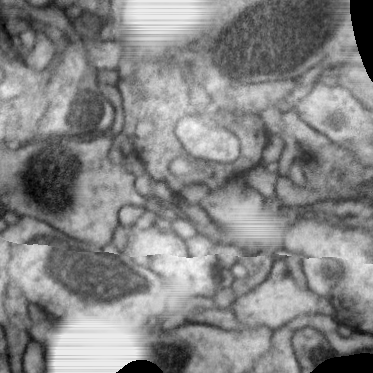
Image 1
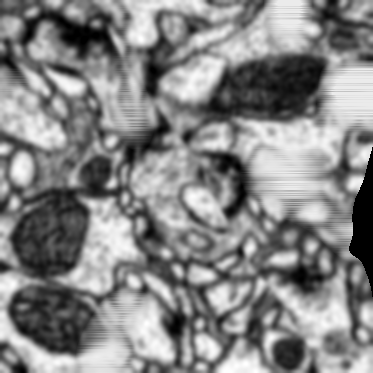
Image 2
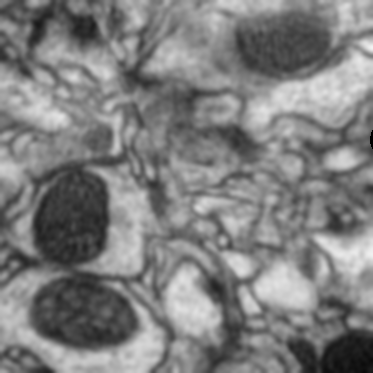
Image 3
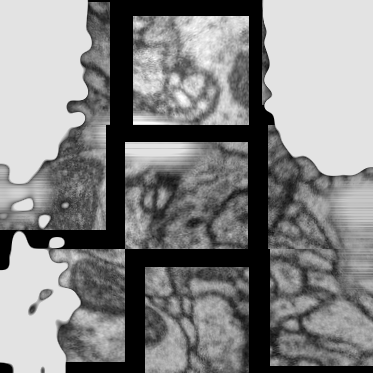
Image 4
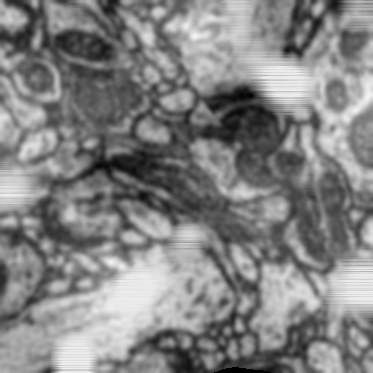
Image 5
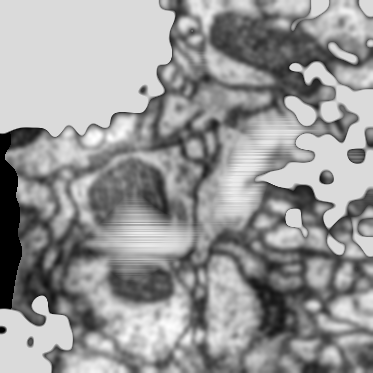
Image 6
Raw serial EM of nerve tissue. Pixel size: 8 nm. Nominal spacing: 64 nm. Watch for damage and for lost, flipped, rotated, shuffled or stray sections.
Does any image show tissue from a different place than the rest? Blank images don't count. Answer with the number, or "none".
5

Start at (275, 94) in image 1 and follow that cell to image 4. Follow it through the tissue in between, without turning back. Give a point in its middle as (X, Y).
(214, 177)

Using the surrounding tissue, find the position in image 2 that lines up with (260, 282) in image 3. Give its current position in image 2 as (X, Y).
(229, 366)

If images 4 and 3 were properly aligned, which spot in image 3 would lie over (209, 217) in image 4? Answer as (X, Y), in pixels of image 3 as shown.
(174, 159)

